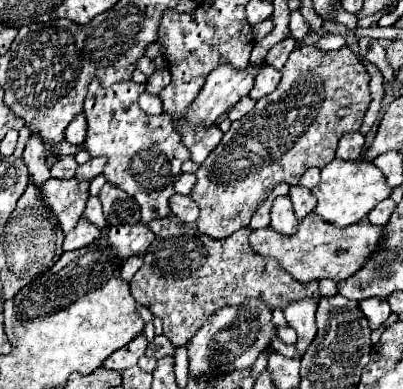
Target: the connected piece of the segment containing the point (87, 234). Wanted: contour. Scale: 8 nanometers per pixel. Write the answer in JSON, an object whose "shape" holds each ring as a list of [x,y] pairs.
{"shape":[[[82,217],[78,221],[78,225],[72,229],[72,233],[66,233],[64,251],[74,251],[74,249],[80,249],[84,245],[90,245],[98,237],[100,237],[100,229],[94,223],[90,223],[86,217]]]}

